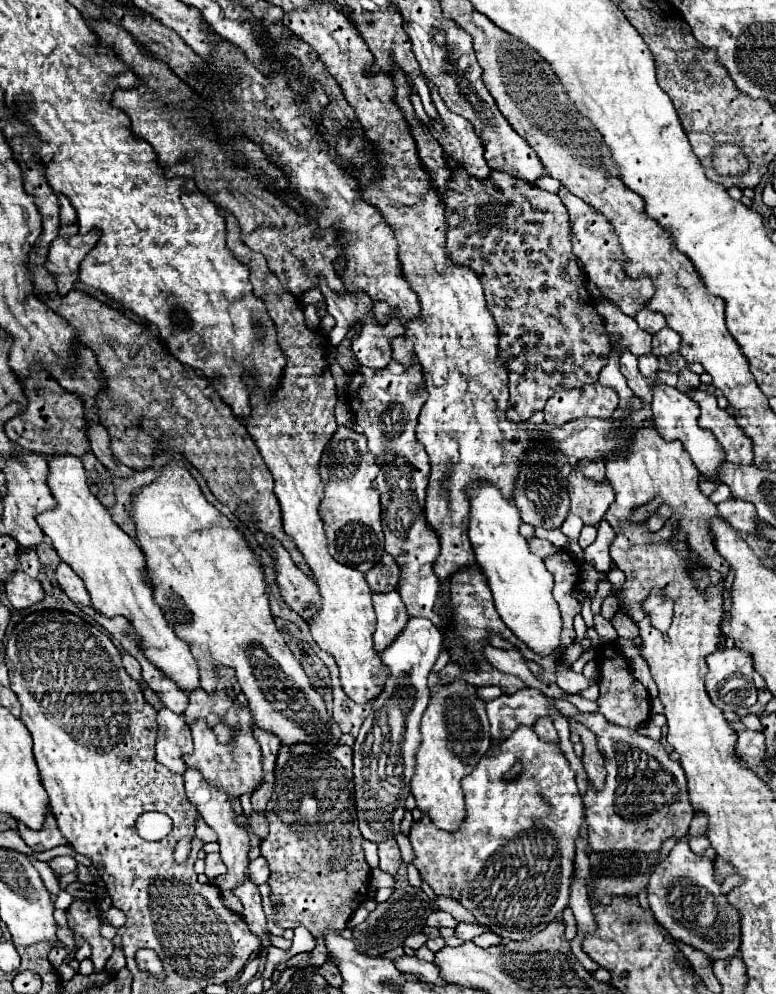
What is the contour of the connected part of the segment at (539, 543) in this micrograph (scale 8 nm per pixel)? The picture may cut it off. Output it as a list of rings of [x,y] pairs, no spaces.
[[[533,538],[533,540],[529,542],[529,548],[531,548],[531,552],[537,554],[539,558],[547,558],[547,556],[559,552],[557,546],[553,546],[553,544],[547,542],[547,540],[539,540],[539,538]]]

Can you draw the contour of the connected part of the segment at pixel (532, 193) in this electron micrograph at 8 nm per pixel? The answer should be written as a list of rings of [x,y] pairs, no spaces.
[[[453,168],[449,188],[441,194],[445,200],[447,226],[447,252],[449,256],[475,270],[483,288],[489,310],[499,328],[499,356],[509,368],[509,418],[525,422],[557,390],[581,388],[597,382],[601,368],[607,364],[609,338],[603,332],[603,320],[595,312],[595,300],[587,294],[587,280],[577,268],[569,240],[567,208],[557,194],[533,188],[523,180],[513,180],[505,172],[491,172],[489,180],[473,180],[459,168]]]

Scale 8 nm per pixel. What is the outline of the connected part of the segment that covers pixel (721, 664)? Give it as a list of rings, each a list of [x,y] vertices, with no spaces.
[[[731,648],[731,650],[717,650],[711,656],[707,656],[707,692],[711,702],[721,708],[723,712],[739,712],[739,710],[747,710],[757,702],[757,688],[753,682],[753,658],[749,656],[749,652],[739,650],[739,648]]]

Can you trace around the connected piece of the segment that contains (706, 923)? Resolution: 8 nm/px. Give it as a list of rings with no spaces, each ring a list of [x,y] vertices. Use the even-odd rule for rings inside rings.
[[[679,840],[677,846],[671,850],[667,858],[663,858],[657,868],[651,874],[649,880],[649,906],[657,918],[657,922],[677,940],[683,944],[693,946],[695,950],[701,950],[707,960],[731,960],[733,956],[739,956],[741,946],[741,916],[735,906],[729,904],[727,896],[721,894],[721,884],[715,880],[715,864],[709,858],[701,858],[695,852],[691,852],[687,840]]]

